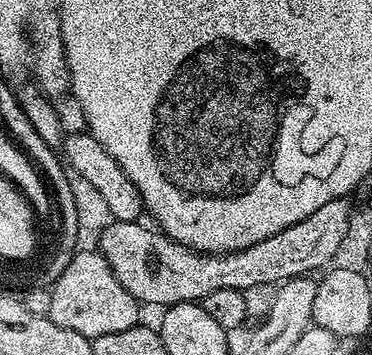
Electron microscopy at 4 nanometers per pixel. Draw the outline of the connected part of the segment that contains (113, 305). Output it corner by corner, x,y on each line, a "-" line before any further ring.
79,249
61,277
49,288
51,300
47,318
52,319
61,329
73,329
86,339
105,337
105,333
121,333
140,322
141,304
131,296
129,289
117,281
109,261
98,249

